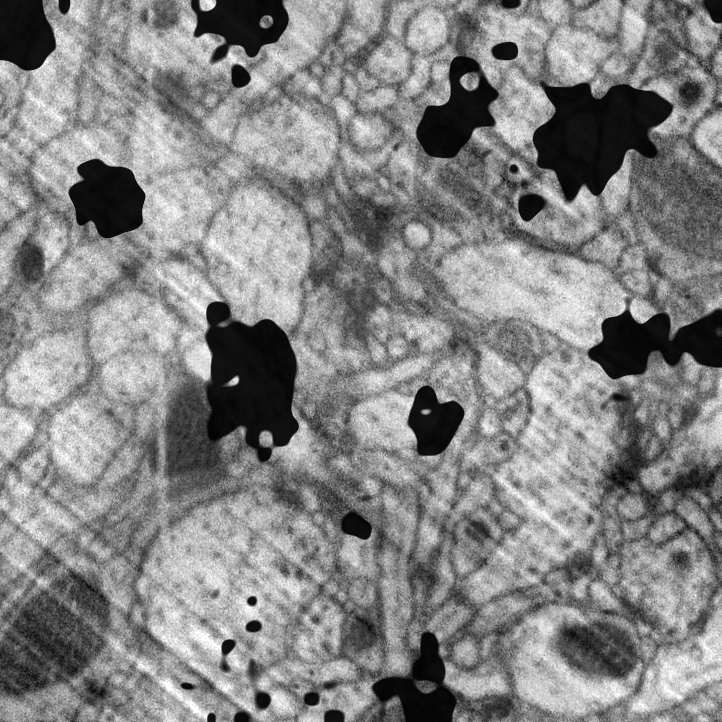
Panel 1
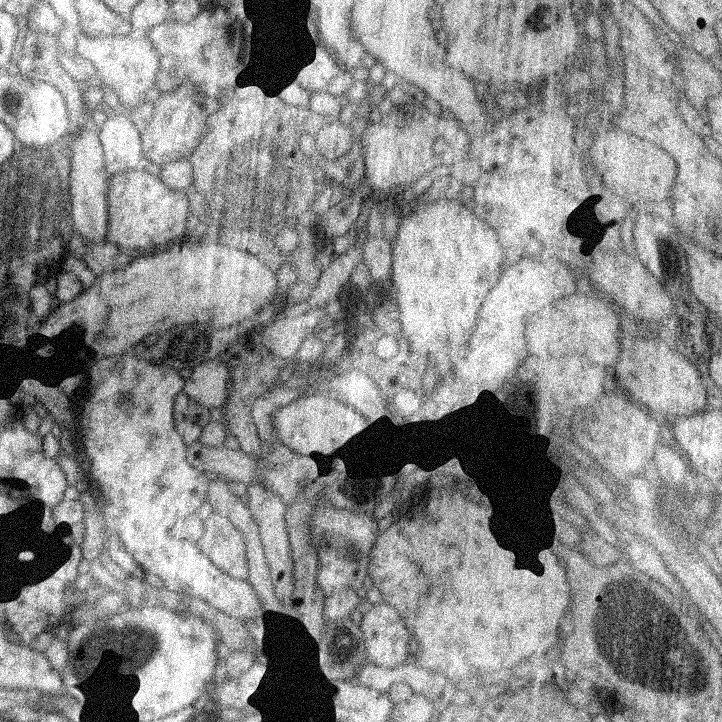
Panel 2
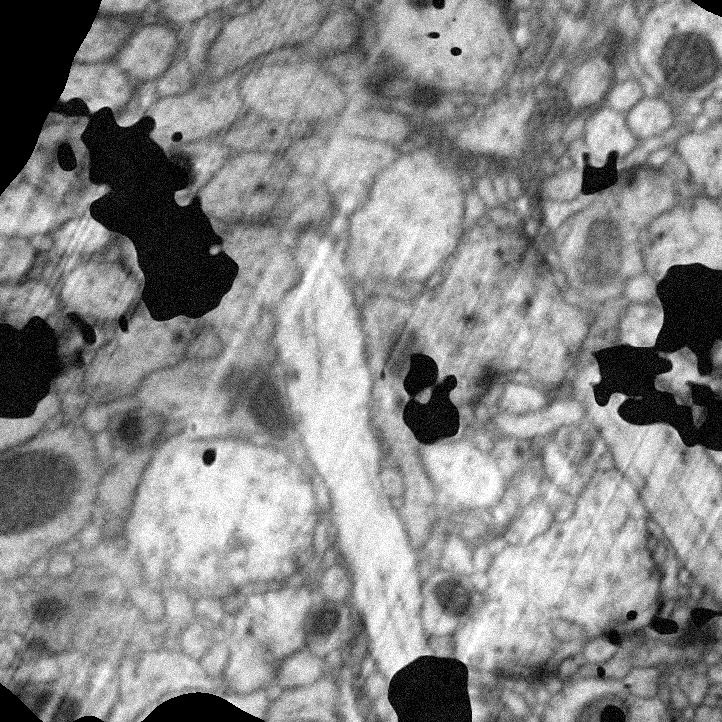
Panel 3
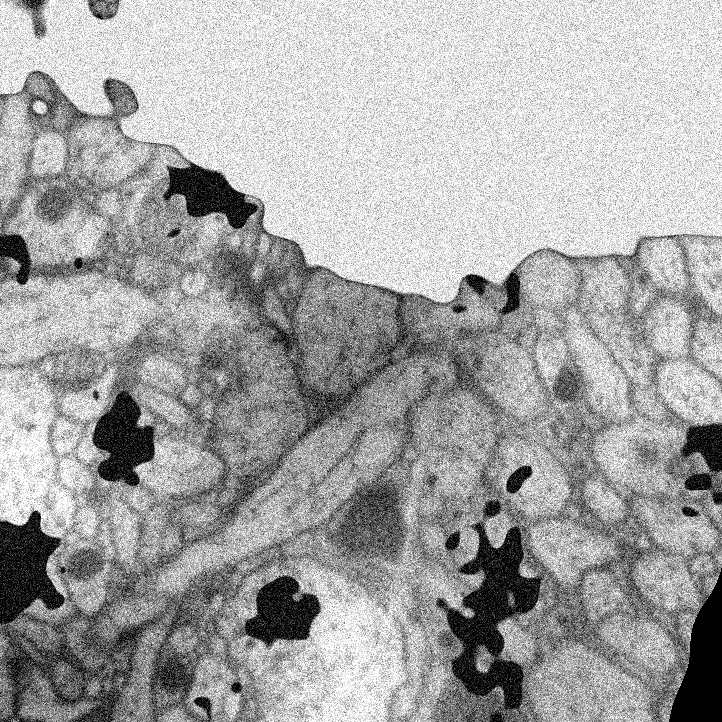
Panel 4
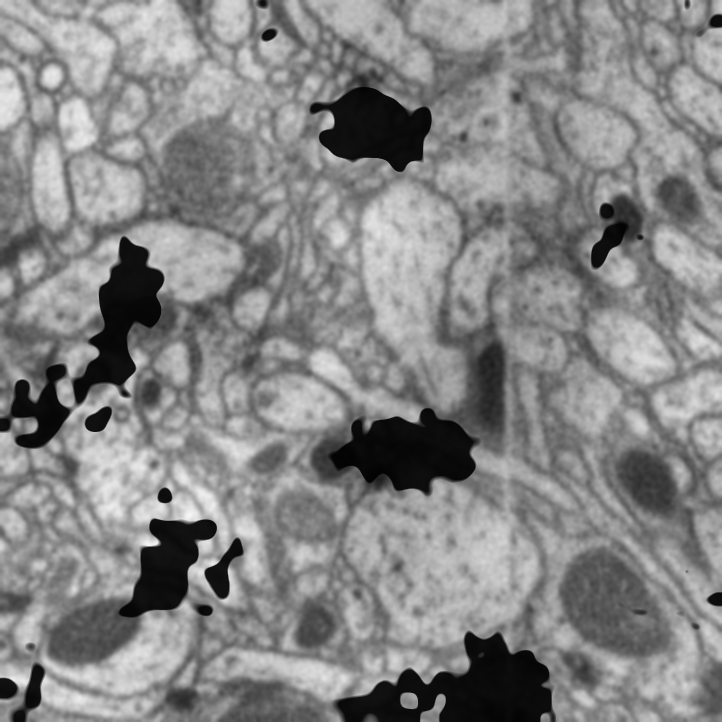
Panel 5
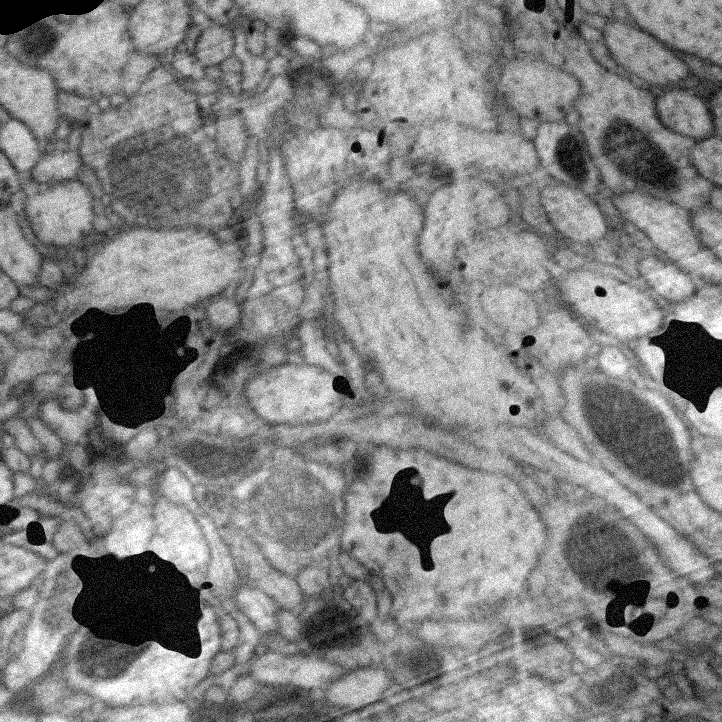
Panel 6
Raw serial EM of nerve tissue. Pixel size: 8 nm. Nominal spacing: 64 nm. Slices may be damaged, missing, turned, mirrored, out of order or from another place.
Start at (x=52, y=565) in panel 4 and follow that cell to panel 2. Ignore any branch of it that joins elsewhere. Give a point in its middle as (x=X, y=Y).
(x=122, y=420)

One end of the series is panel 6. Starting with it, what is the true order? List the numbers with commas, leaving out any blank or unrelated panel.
6, 5, 2, 1, 4, 3

